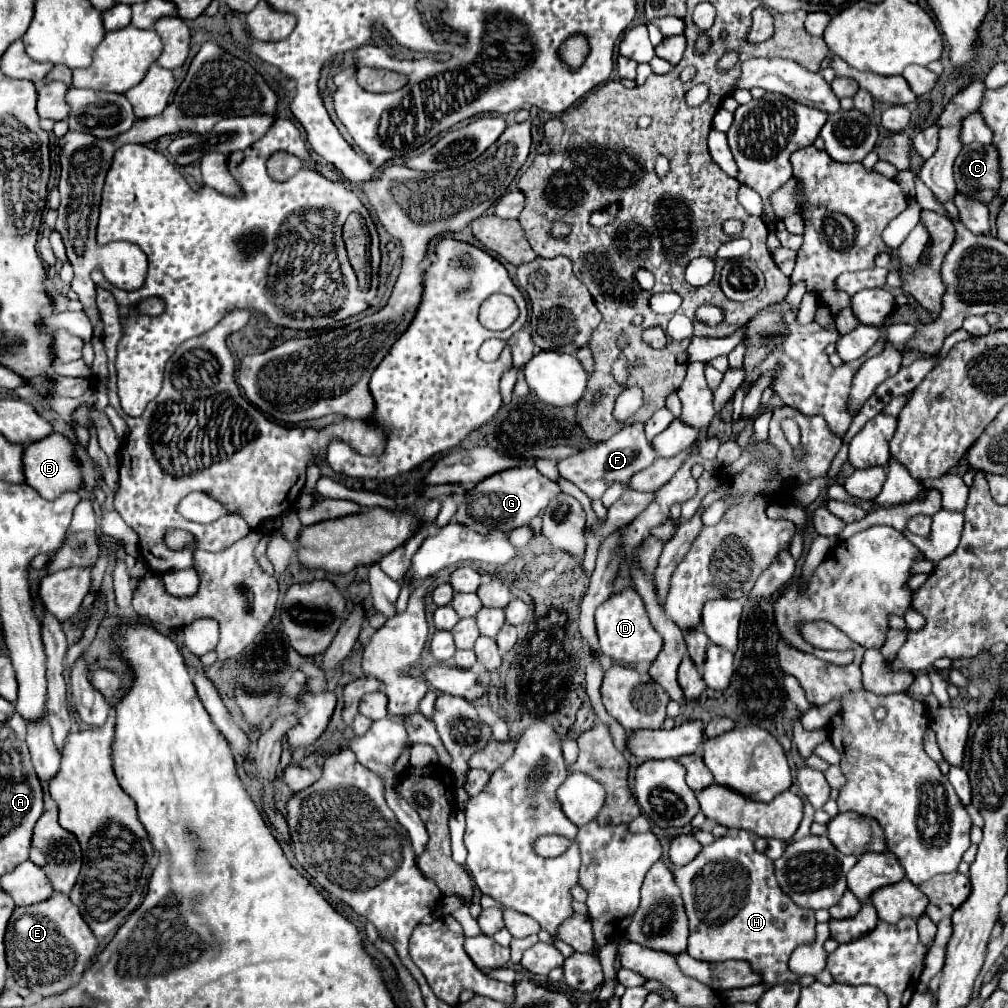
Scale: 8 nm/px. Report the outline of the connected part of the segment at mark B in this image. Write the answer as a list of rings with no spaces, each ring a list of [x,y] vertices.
[[[53,433],[37,443],[31,443],[23,455],[23,469],[25,481],[45,499],[57,499],[65,491],[79,491],[83,481],[81,467],[75,461],[75,445],[61,433]]]

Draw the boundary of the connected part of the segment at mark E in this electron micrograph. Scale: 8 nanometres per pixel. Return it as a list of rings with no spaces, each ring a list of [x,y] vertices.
[[[55,893],[51,899],[29,907],[17,907],[5,933],[5,957],[9,975],[33,993],[43,997],[67,991],[81,977],[91,957],[97,953],[97,939],[67,895]]]

